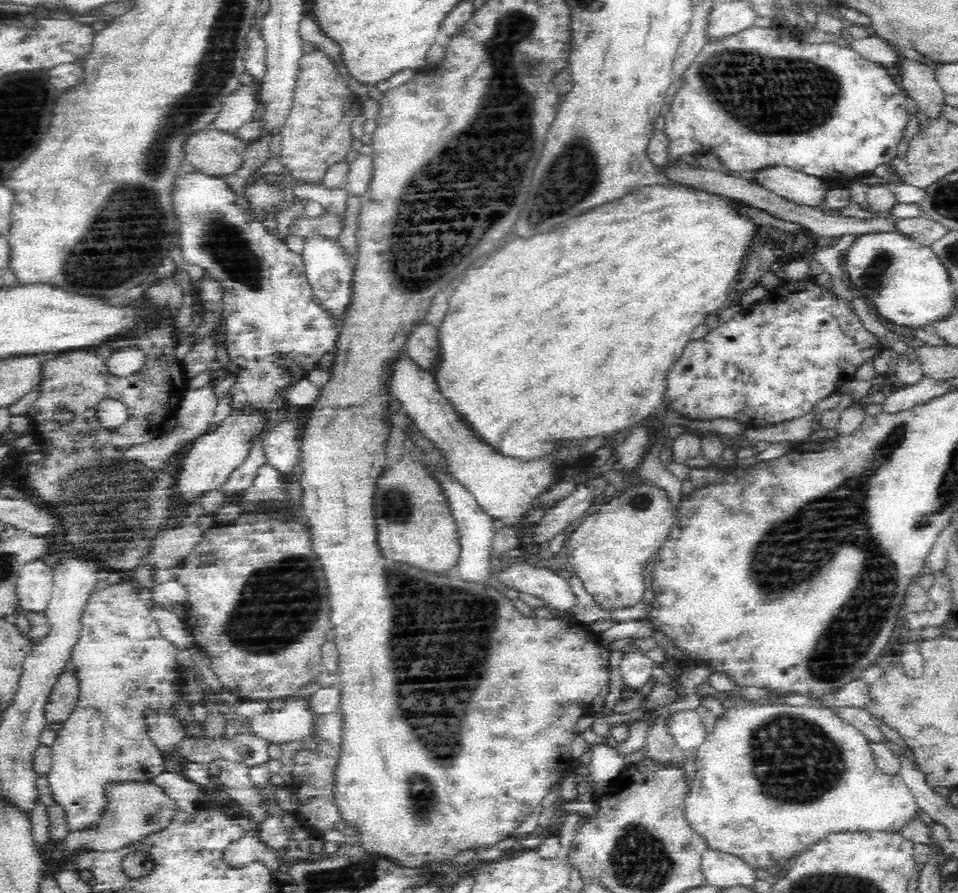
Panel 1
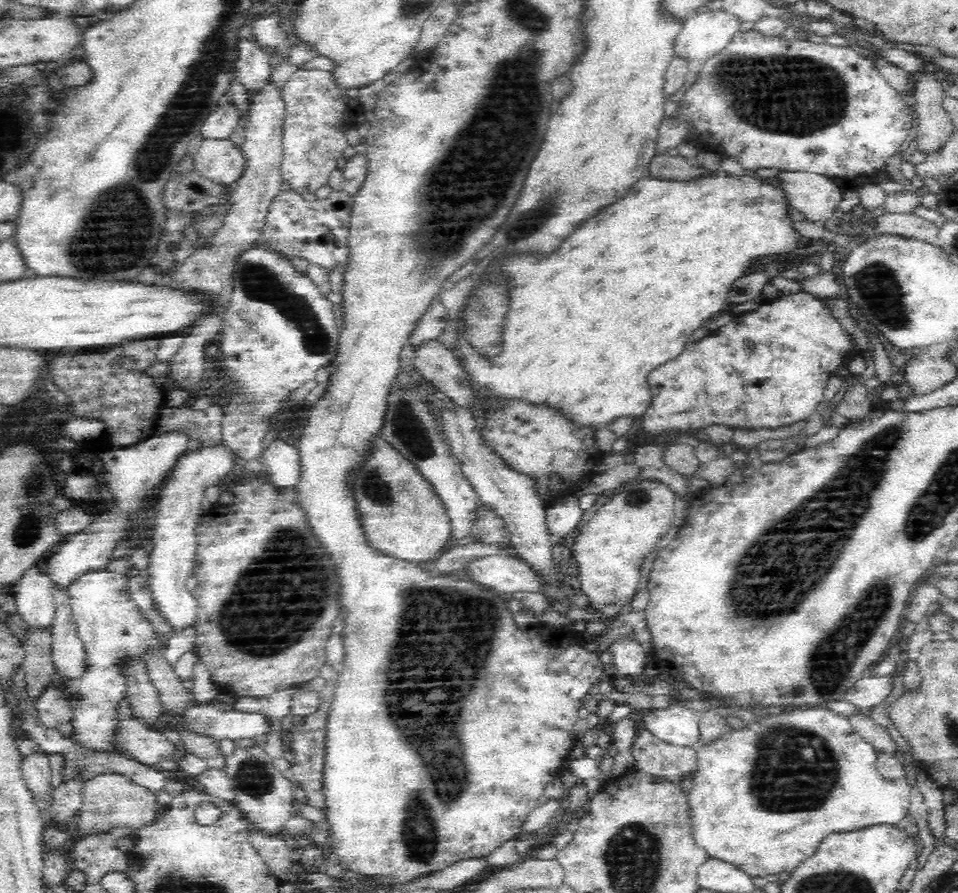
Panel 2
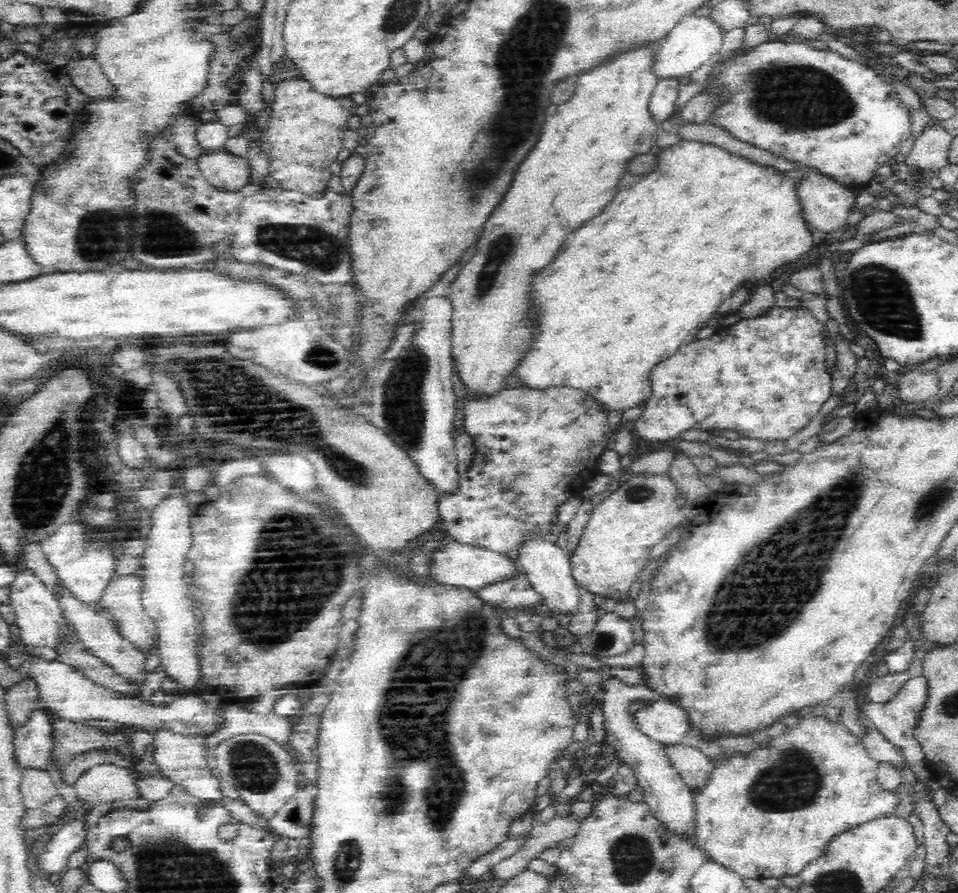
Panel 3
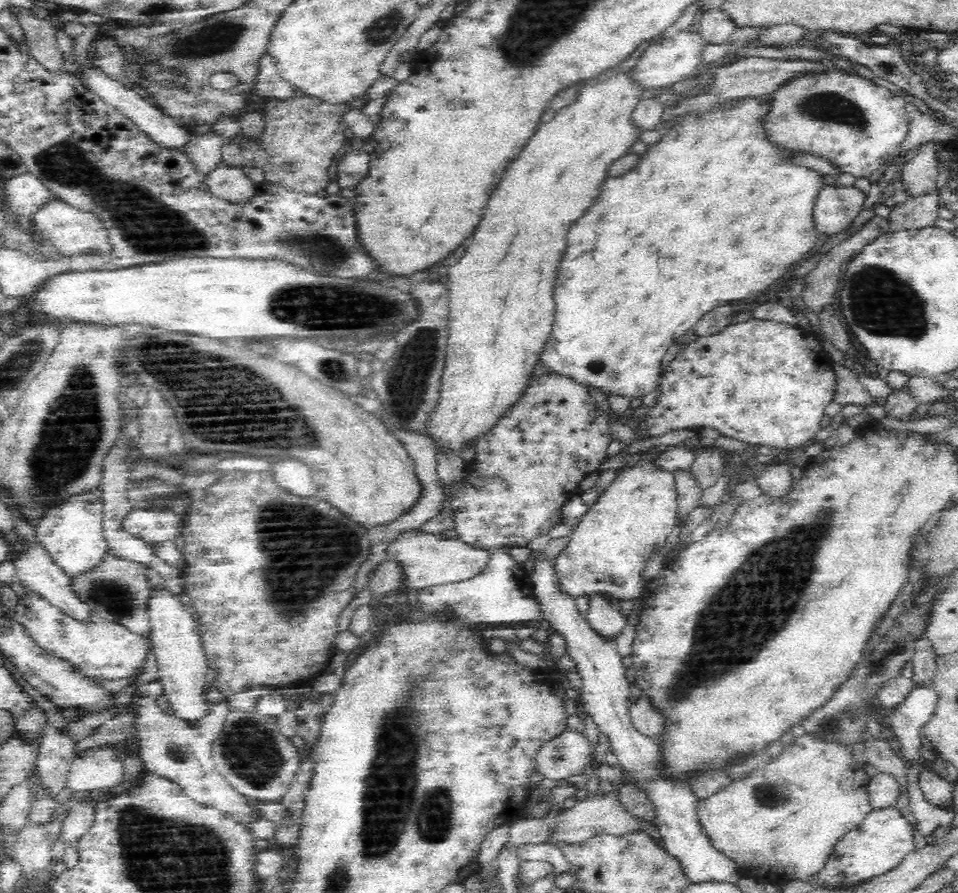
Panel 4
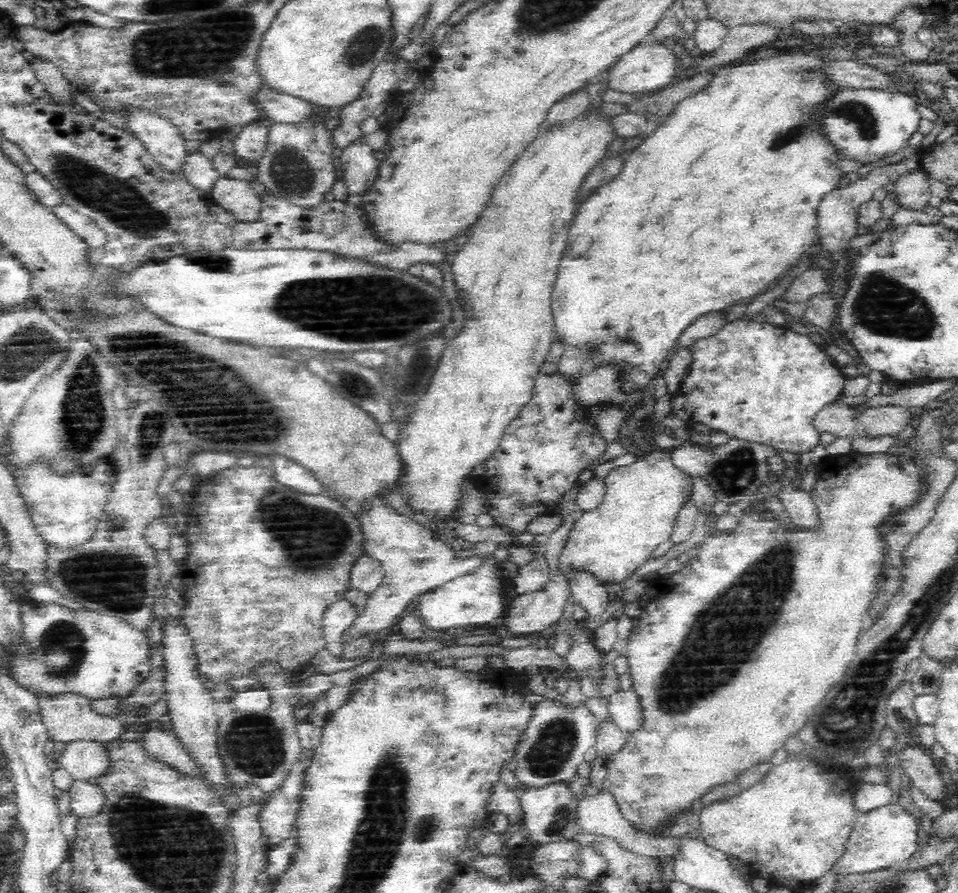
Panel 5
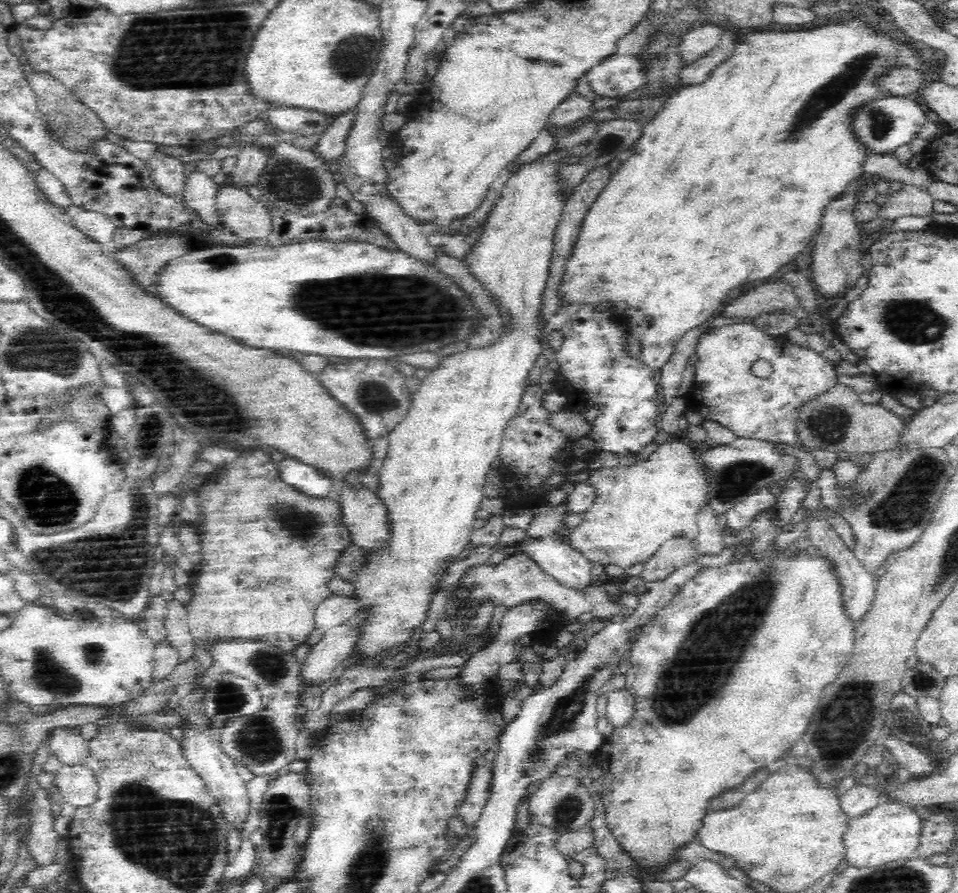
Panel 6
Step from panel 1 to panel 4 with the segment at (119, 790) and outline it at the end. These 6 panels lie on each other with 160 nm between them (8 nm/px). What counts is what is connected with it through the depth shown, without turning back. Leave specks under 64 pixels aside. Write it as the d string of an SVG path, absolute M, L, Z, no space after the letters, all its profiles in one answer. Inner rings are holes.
M103 744L74 754L70 761L67 787L74 792L108 788L114 791L124 780L124 774L122 759L116 757L116 746Z

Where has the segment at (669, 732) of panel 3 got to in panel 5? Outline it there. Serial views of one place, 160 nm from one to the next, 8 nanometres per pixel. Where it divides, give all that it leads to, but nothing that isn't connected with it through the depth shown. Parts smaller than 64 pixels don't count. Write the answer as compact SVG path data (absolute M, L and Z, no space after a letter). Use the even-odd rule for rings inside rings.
M617 689L608 697L608 712L613 724L628 734L642 726L643 710L640 706L639 695L630 690Z

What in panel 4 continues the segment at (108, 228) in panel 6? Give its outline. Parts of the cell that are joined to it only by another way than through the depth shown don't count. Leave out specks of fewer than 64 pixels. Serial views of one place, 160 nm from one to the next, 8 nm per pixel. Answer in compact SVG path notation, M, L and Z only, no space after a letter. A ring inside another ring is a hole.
M54 198L48 200L38 212L32 216L32 226L36 234L34 238L42 247L54 248L64 256L74 254L110 254L105 226L93 214L76 210L67 202Z

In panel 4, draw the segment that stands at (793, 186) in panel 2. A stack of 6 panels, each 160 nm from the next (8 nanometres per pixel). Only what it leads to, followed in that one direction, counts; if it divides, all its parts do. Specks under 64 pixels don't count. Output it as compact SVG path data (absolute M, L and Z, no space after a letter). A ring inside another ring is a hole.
M825 186L818 194L818 200L813 210L816 230L822 234L828 234L835 241L836 235L843 233L862 212L864 200L866 200L866 192L856 186Z

